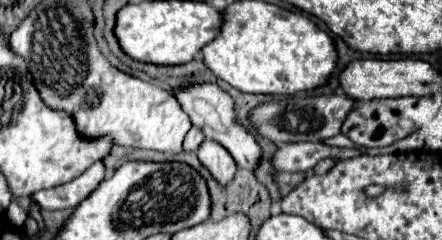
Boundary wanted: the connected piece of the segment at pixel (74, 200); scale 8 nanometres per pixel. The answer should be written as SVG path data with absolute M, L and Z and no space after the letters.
M98 160L94 162L88 170L84 170L78 178L74 178L68 184L36 192L32 198L40 204L44 210L64 210L64 208L74 208L80 204L104 178L104 162Z

